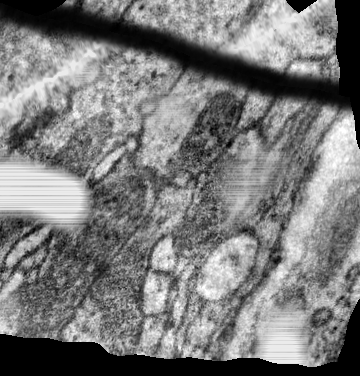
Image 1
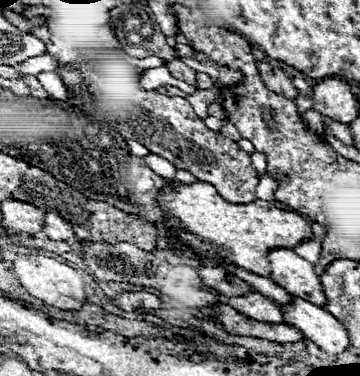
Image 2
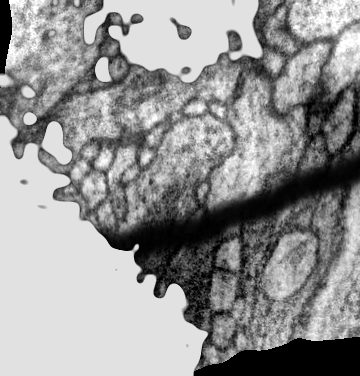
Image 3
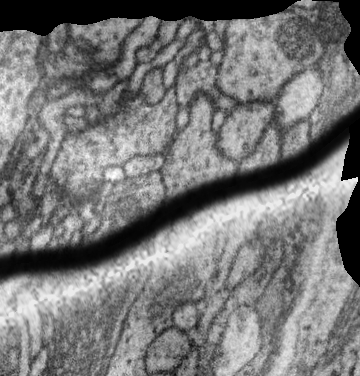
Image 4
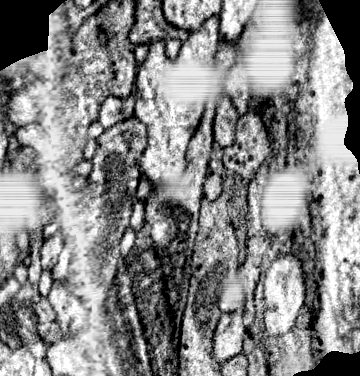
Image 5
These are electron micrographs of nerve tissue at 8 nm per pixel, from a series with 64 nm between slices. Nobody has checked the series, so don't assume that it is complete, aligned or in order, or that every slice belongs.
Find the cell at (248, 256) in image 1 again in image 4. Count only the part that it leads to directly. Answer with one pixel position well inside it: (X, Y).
(243, 336)

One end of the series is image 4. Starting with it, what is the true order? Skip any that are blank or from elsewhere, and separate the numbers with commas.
4, 5, 2, 3, 1

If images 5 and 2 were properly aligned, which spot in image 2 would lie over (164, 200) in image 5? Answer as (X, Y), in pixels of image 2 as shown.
(173, 197)

